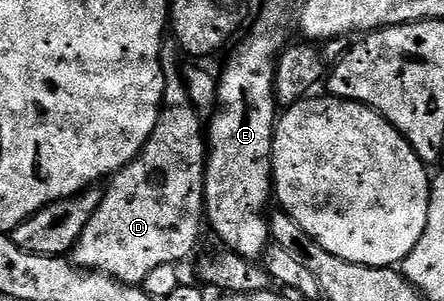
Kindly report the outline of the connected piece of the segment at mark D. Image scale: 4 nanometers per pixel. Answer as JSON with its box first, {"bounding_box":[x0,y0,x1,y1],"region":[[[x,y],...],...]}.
{"bounding_box":[70,37,206,285],"region":[[[168,37],[165,38],[163,45],[160,47],[160,64],[162,65],[162,69],[164,70],[164,92],[162,93],[162,105],[160,106],[160,112],[158,113],[158,125],[154,125],[154,133],[150,133],[150,137],[146,141],[146,145],[140,150],[138,153],[138,157],[133,163],[127,163],[121,171],[116,172],[115,175],[111,176],[110,182],[107,184],[109,185],[108,188],[103,188],[101,197],[100,197],[100,204],[98,205],[98,209],[94,209],[94,217],[90,217],[90,221],[86,225],[86,229],[82,229],[82,237],[78,237],[78,241],[76,242],[76,246],[72,248],[70,252],[70,259],[71,262],[75,263],[78,267],[83,267],[86,271],[101,271],[103,275],[112,275],[118,281],[122,281],[123,283],[130,283],[133,285],[140,285],[143,284],[144,278],[146,277],[146,273],[151,273],[154,268],[158,265],[166,265],[167,263],[174,263],[179,264],[181,262],[180,259],[184,259],[187,257],[188,254],[191,253],[192,250],[196,247],[196,242],[200,239],[200,223],[202,227],[202,220],[205,218],[204,213],[204,165],[206,162],[206,131],[205,128],[202,126],[202,115],[201,112],[196,110],[195,105],[190,101],[190,95],[188,90],[184,85],[184,77],[182,74],[182,62],[180,63],[180,59],[182,60],[182,52],[179,47],[176,46],[176,40]]]}

